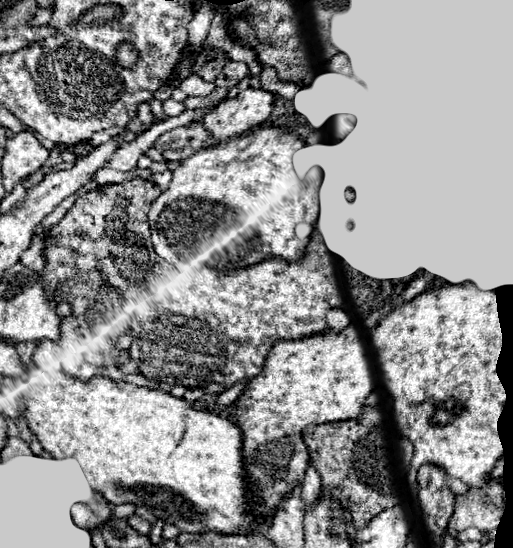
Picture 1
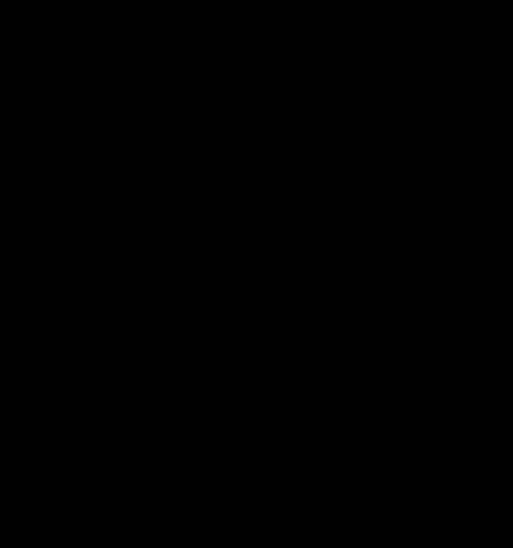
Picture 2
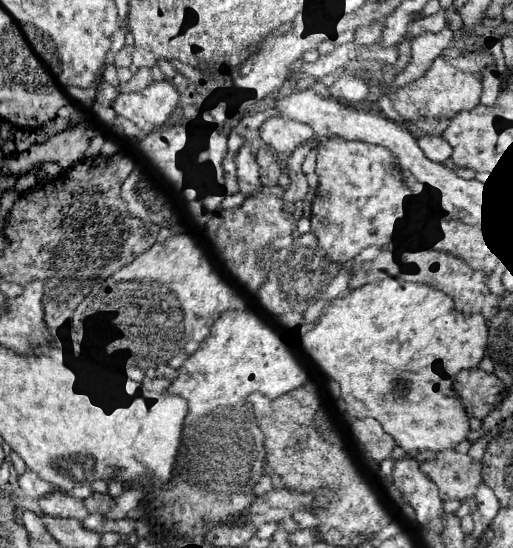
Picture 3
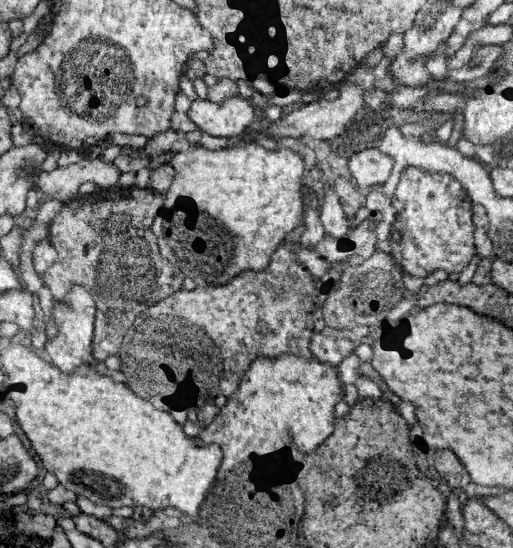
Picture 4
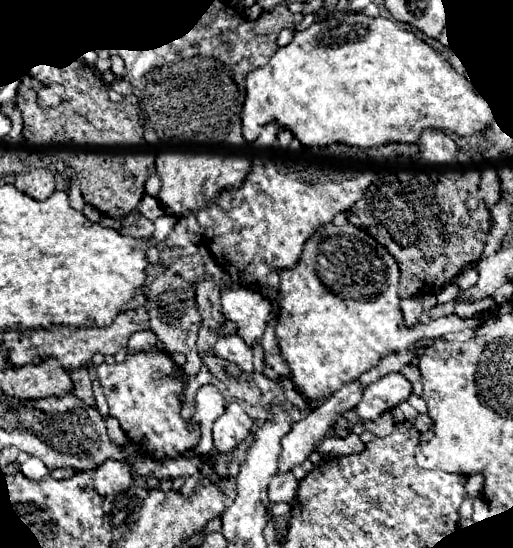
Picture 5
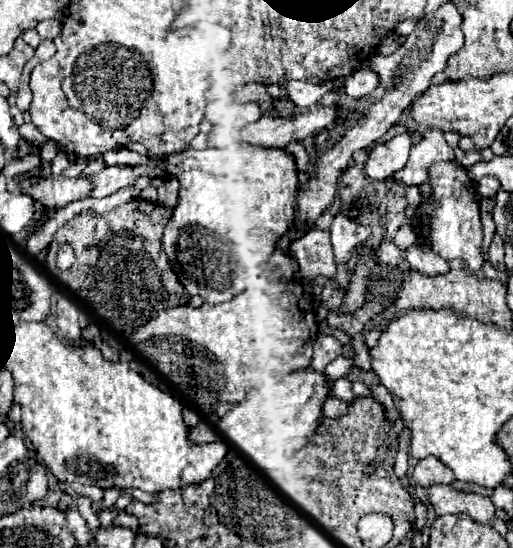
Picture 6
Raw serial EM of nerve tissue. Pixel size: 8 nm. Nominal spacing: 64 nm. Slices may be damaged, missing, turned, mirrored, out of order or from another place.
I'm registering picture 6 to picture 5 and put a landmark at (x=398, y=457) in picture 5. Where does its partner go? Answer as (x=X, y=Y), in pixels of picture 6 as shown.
(x=250, y=51)

